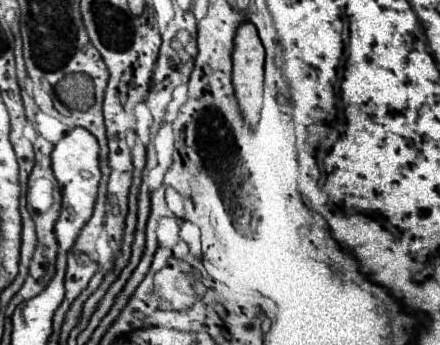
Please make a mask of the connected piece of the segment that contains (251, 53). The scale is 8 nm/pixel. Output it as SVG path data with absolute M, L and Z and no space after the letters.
M245 22L235 36L233 52L233 86L243 118L249 126L259 122L263 102L263 62L265 50L253 24Z

